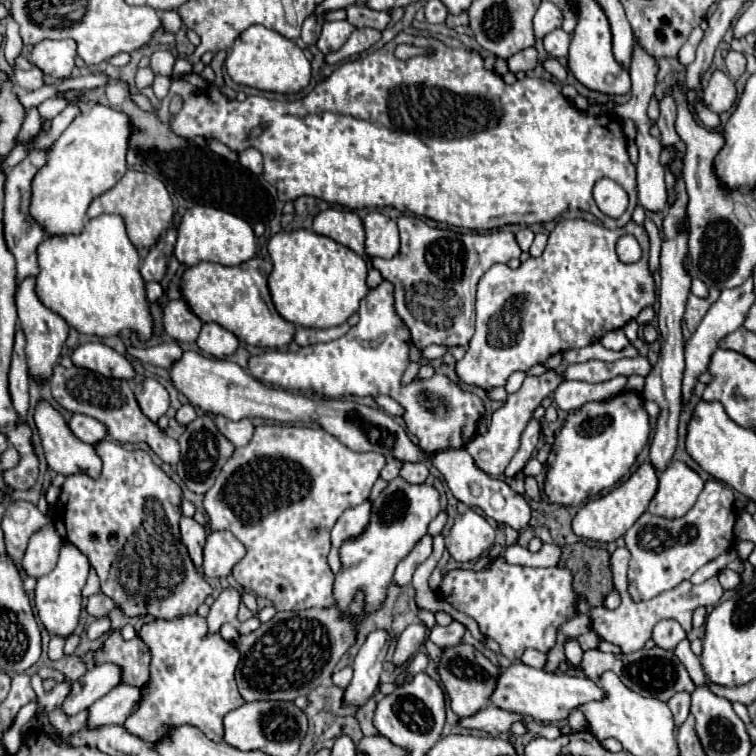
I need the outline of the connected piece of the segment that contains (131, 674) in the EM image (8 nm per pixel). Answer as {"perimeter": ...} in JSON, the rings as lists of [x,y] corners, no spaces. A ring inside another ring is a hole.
{"perimeter":[[[111,632],[111,636],[105,640],[103,650],[97,652],[97,664],[101,662],[113,662],[123,668],[123,684],[141,686],[149,680],[149,664],[151,664],[151,652],[139,636],[135,636],[131,642],[125,642],[121,638],[121,632]]]}

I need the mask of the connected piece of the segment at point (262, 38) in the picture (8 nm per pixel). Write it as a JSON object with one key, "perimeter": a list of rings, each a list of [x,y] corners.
{"perimeter":[[[265,26],[247,28],[229,50],[225,66],[233,82],[265,92],[277,92],[277,94],[297,94],[311,80],[311,64],[305,58],[303,50],[293,40]]]}

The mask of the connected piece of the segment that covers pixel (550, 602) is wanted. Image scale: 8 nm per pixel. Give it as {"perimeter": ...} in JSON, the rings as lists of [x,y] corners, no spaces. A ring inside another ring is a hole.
{"perimeter":[[[499,556],[491,570],[451,570],[447,576],[443,576],[439,594],[453,608],[471,616],[479,624],[481,632],[501,646],[503,656],[515,662],[525,648],[535,648],[539,652],[551,650],[555,644],[557,626],[573,618],[571,582],[573,576],[567,568],[511,566]]]}

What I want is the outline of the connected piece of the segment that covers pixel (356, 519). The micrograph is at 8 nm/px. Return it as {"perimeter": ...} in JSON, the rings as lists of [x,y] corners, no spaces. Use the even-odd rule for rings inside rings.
{"perimeter":[[[363,502],[357,508],[349,508],[343,512],[343,516],[337,520],[337,524],[331,530],[331,542],[335,548],[343,544],[343,540],[353,540],[355,536],[361,536],[371,520],[371,502]]]}

